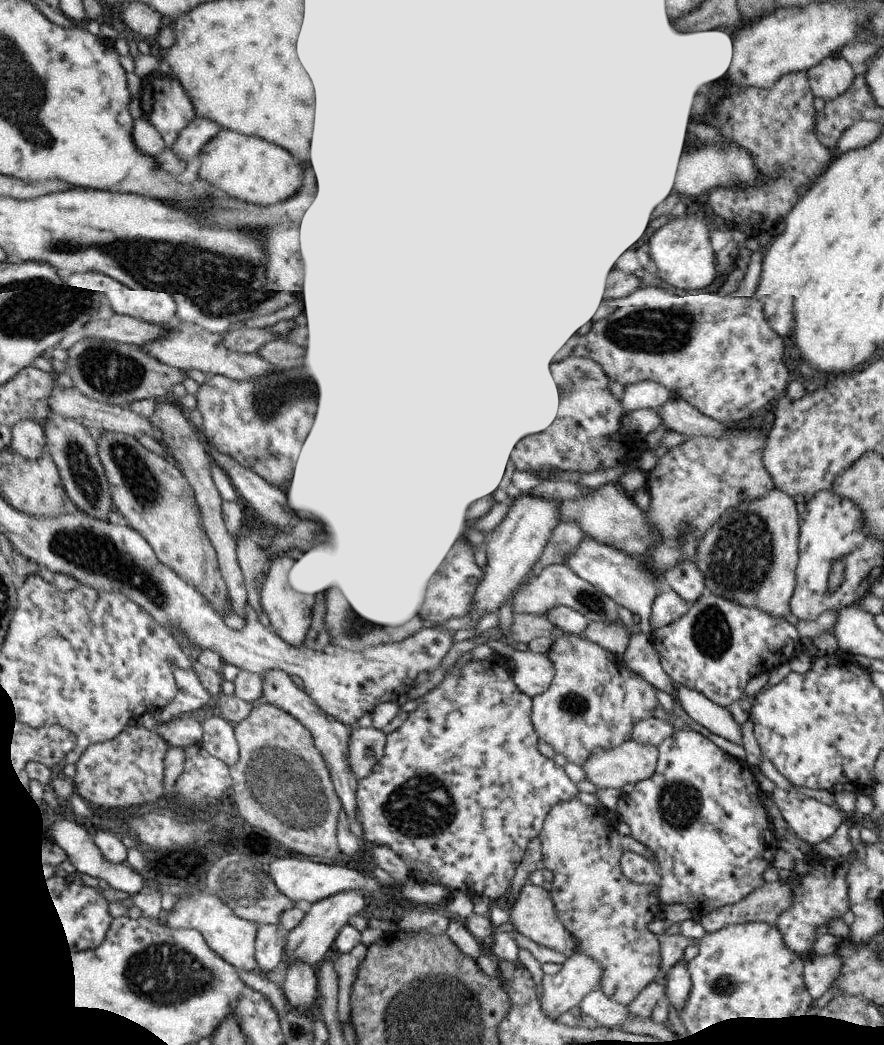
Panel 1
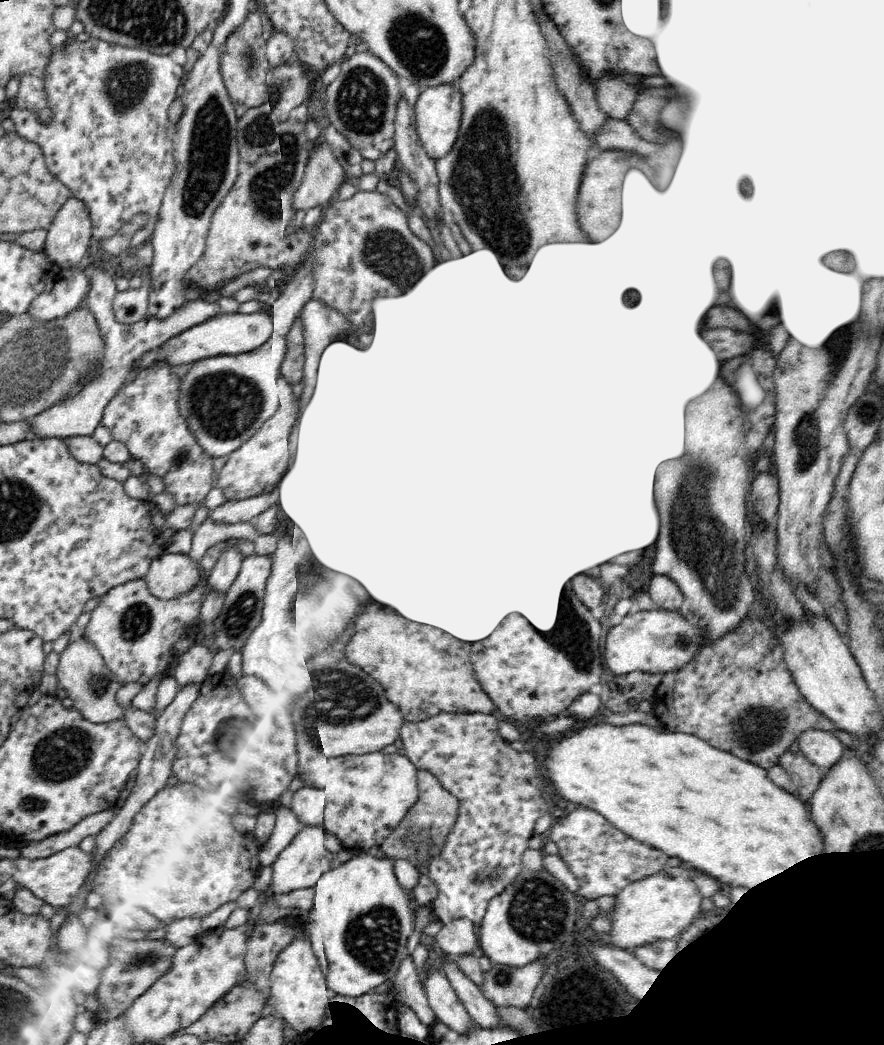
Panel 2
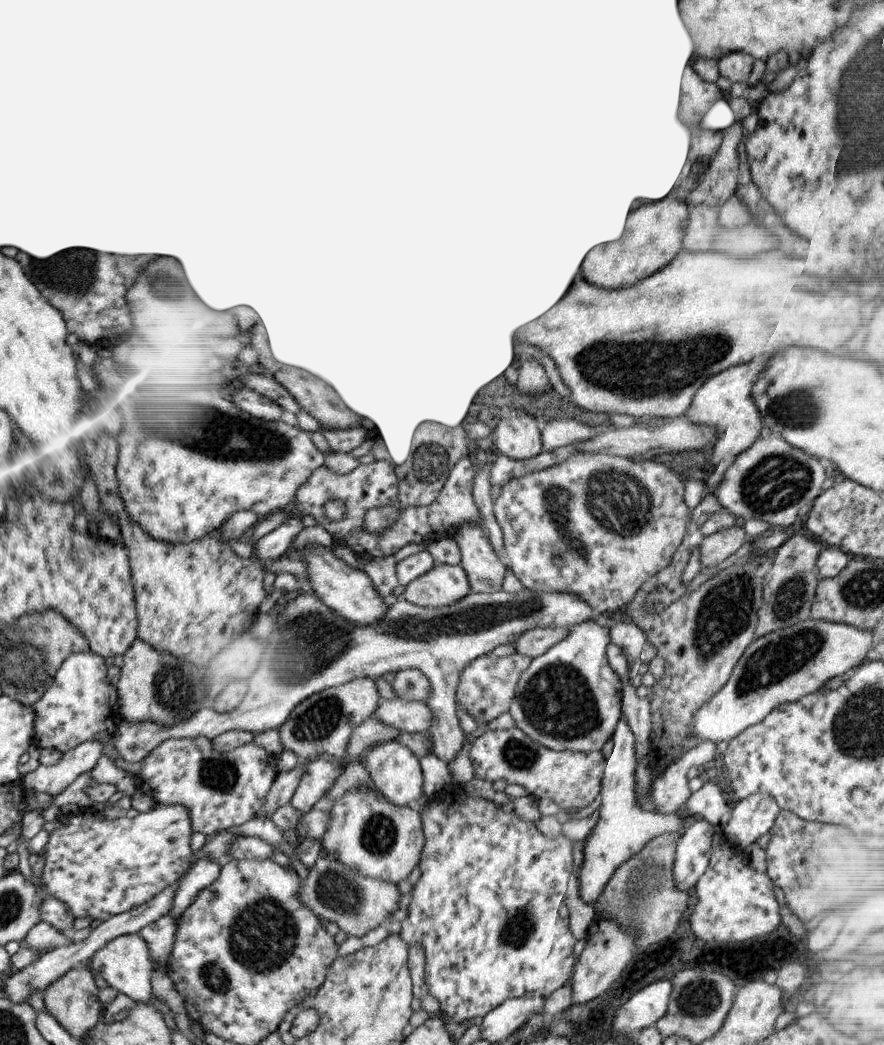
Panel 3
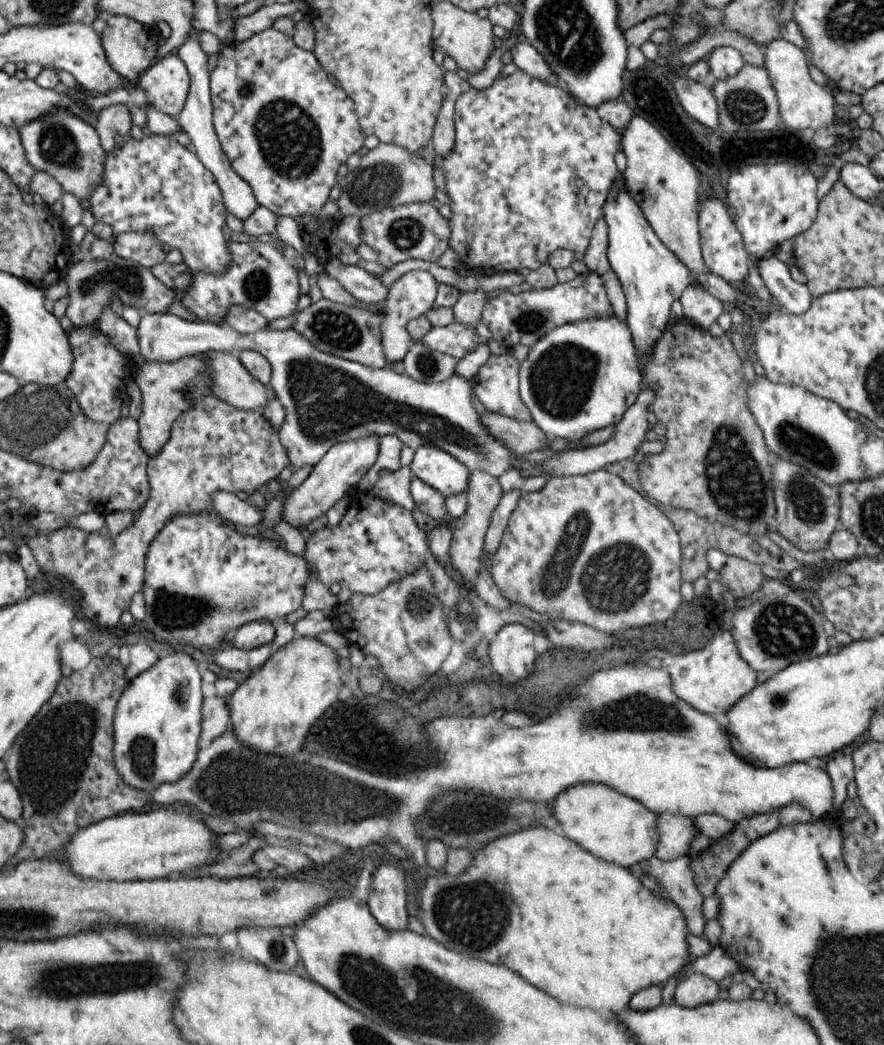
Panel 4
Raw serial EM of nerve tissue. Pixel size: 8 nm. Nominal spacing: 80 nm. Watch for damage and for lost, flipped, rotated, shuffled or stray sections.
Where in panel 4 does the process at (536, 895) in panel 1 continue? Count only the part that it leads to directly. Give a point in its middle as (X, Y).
(463, 33)

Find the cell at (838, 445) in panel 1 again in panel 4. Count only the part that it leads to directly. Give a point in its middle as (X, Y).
(116, 481)

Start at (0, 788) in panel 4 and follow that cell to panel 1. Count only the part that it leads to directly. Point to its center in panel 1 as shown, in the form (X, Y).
(829, 78)

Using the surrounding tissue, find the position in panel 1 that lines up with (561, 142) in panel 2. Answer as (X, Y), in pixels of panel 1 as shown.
(172, 201)

